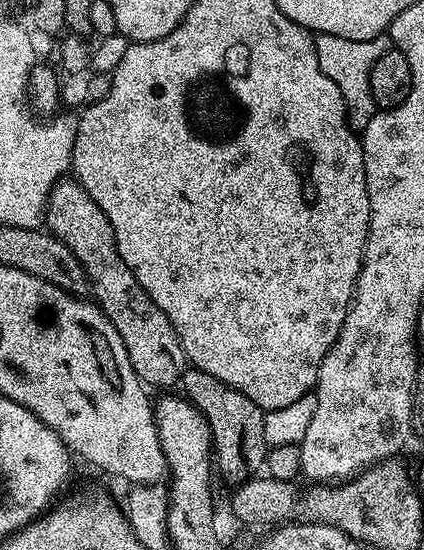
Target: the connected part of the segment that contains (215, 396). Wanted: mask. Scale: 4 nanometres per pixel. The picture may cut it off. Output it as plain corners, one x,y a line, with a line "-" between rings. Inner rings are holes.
188,366
179,387
188,403
204,415
212,431
214,445
214,464
232,486
239,486
257,475
256,471
264,468
264,458
268,455
270,445
264,437
264,409
260,408
246,394
234,390
234,386
226,386
226,382
218,382
214,374
206,374
206,370

